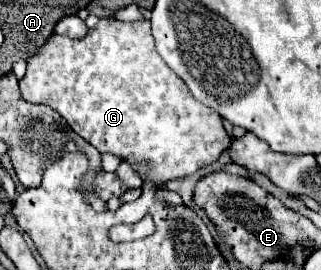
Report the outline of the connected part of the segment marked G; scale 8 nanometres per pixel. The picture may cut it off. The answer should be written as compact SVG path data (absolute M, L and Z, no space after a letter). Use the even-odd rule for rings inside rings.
M101 19L97 23L95 29L89 29L89 35L91 35L91 41L87 41L87 35L83 39L69 39L69 37L61 37L61 35L51 35L49 41L27 61L27 73L25 77L19 81L19 89L21 89L21 97L27 101L27 103L41 103L41 105L47 105L51 109L55 109L69 125L71 129L78 135L81 135L85 141L93 145L99 153L113 153L117 157L121 157L123 161L127 161L143 179L151 179L155 181L157 185L165 183L165 173L195 173L199 171L201 167L207 167L211 163L215 163L219 159L219 155L229 149L231 145L231 137L227 135L225 127L223 127L223 121L221 121L221 115L211 109L211 107L205 107L203 103L195 101L191 97L191 93L187 91L185 83L177 77L177 73L159 57L157 49L155 49L155 41L153 41L153 35L151 35L151 25L149 21L133 21L133 23L125 23L125 21L117 21L117 19ZM141 161L151 161L151 169L149 171L143 171L139 169L139 163Z

